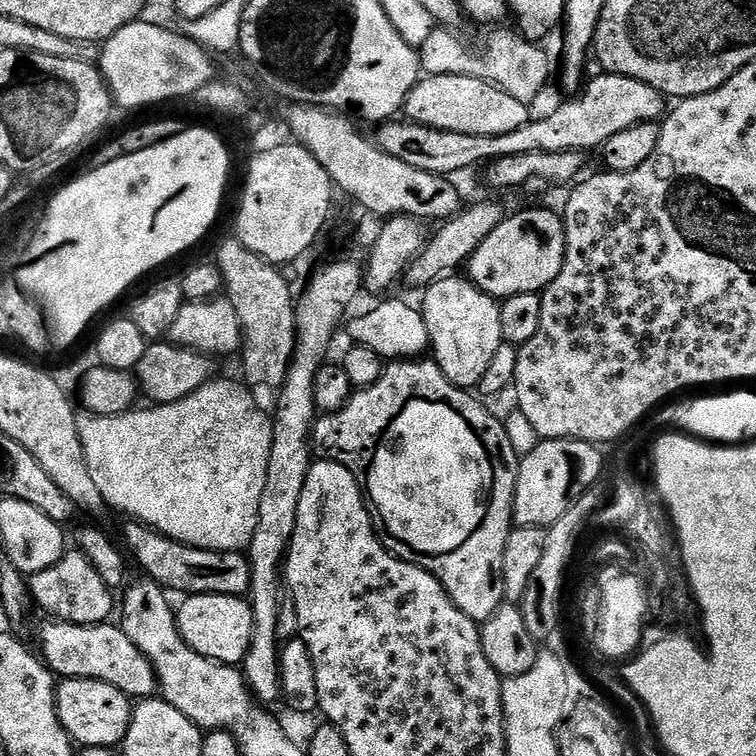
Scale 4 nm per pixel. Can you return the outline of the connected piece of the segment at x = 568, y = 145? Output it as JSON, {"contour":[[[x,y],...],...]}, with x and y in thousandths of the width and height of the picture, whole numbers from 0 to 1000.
{"contour":[[[792,99],[784,106],[782,102],[771,112],[765,130],[751,130],[742,143],[733,144],[726,153],[720,153],[716,159],[700,157],[698,164],[690,167],[690,172],[680,172],[680,177],[601,177],[601,172],[579,172],[569,167],[544,163],[534,156],[520,156],[499,168],[503,171],[499,172],[497,180],[495,179],[495,189],[507,201],[516,204],[516,209],[526,209],[526,214],[537,214],[537,220],[548,220],[548,225],[563,225],[563,230],[591,234],[599,230],[601,225],[640,220],[659,209],[680,204],[706,204],[708,201],[721,201],[722,204],[770,201],[778,204],[782,202],[782,196],[783,200],[795,196],[802,188],[802,183],[812,183],[812,177],[817,177],[823,172],[833,172],[833,167],[872,160],[880,152],[881,128],[865,114],[832,101]]]}

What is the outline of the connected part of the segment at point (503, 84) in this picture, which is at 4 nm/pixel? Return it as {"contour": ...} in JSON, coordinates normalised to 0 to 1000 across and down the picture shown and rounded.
{"contour":[[[579,34],[553,66],[556,91],[566,101],[624,101],[669,119],[685,134],[705,139],[728,101],[728,79],[710,57],[687,45],[661,45],[638,66],[624,69],[597,38]]]}

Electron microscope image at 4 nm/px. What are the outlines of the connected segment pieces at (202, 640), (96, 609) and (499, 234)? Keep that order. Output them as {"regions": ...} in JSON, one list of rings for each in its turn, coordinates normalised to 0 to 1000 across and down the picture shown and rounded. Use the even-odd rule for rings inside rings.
{"regions":[[[[249,788],[243,800],[237,800],[233,827],[241,844],[262,865],[274,873],[287,873],[291,878],[321,880],[325,860],[331,860],[331,839],[335,837],[335,812],[332,798],[315,788]]],[[[103,728],[86,729],[85,737],[66,754],[56,754],[40,763],[40,788],[58,810],[65,810],[70,821],[86,820],[89,825],[135,825],[149,813],[149,779],[135,770],[130,754],[124,754],[111,734]]],[[[710,272],[679,286],[677,282],[668,284],[667,292],[616,345],[616,365],[644,392],[671,394],[697,386],[714,389],[728,378],[728,373],[733,373],[733,368],[738,368],[747,336],[749,310],[742,282]]]]}

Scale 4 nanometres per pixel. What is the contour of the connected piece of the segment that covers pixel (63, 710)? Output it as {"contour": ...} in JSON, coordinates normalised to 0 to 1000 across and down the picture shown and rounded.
{"contour":[[[134,899],[78,901],[74,911],[74,938],[82,960],[90,967],[90,975],[107,991],[119,987],[153,989],[163,985],[169,962],[175,954],[177,931],[167,917]]]}

